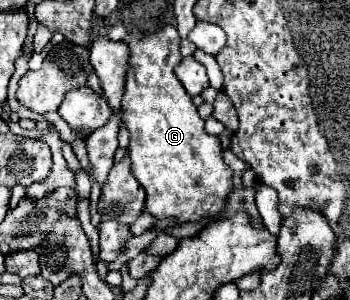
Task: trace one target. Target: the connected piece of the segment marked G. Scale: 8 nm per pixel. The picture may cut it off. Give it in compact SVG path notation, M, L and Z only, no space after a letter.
M164 24L154 32L130 30L124 42L130 48L130 68L126 74L126 92L122 98L122 122L130 132L128 154L132 158L132 174L146 190L144 208L158 220L176 218L178 224L200 222L204 218L218 218L226 208L226 198L232 192L232 170L222 160L222 146L218 136L204 130L204 120L198 116L192 98L184 92L174 68L180 64L180 36L174 26Z

